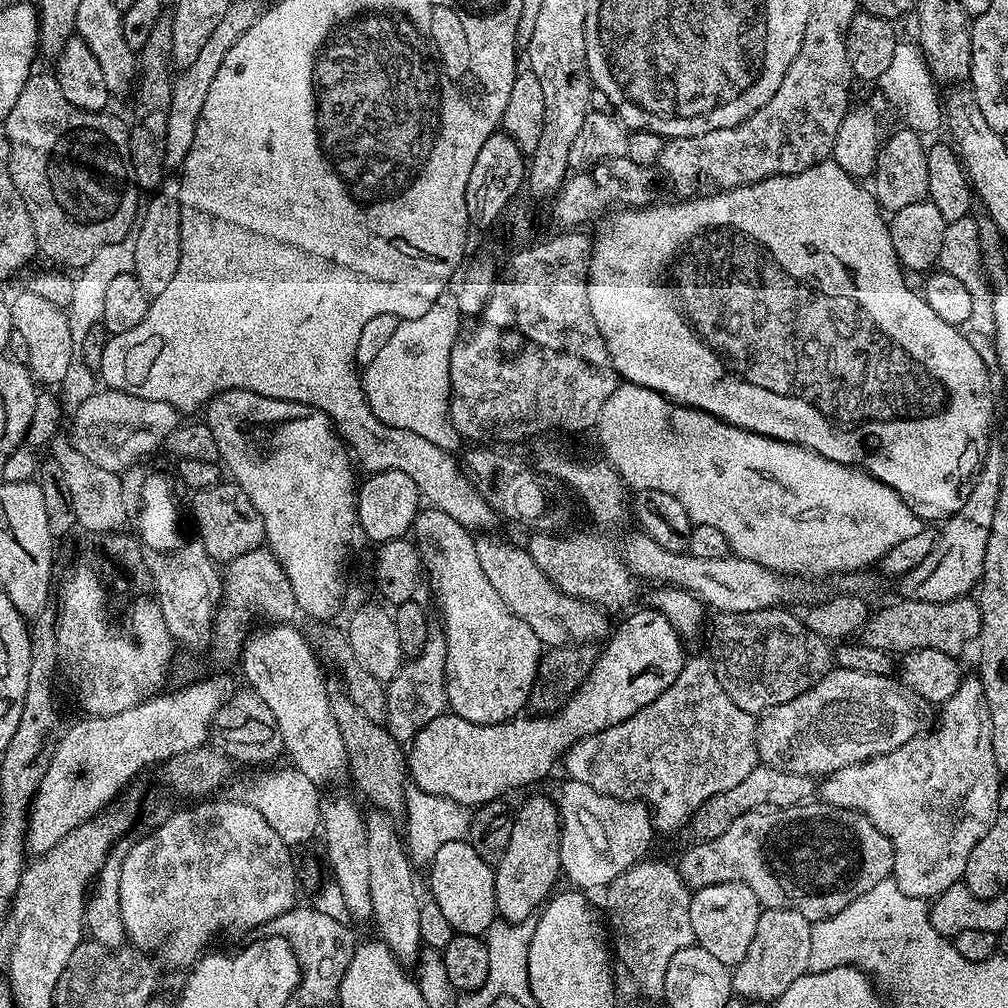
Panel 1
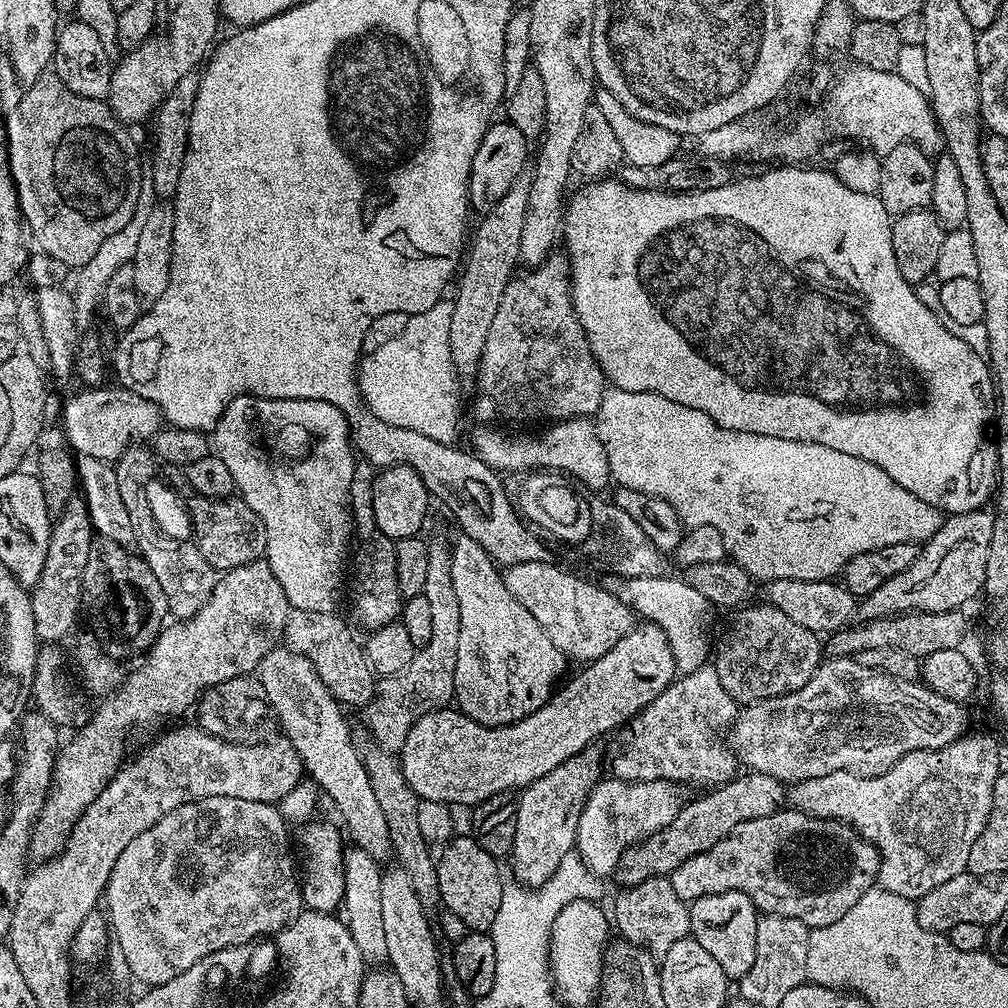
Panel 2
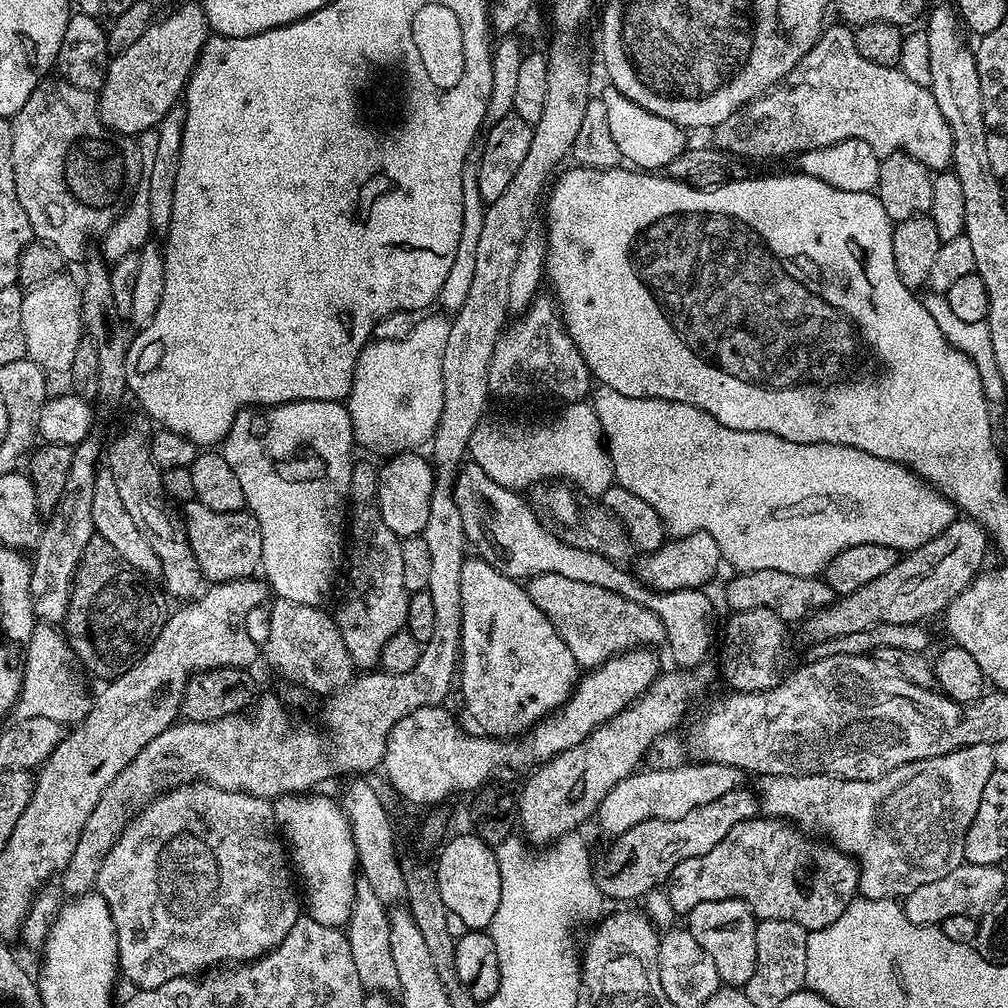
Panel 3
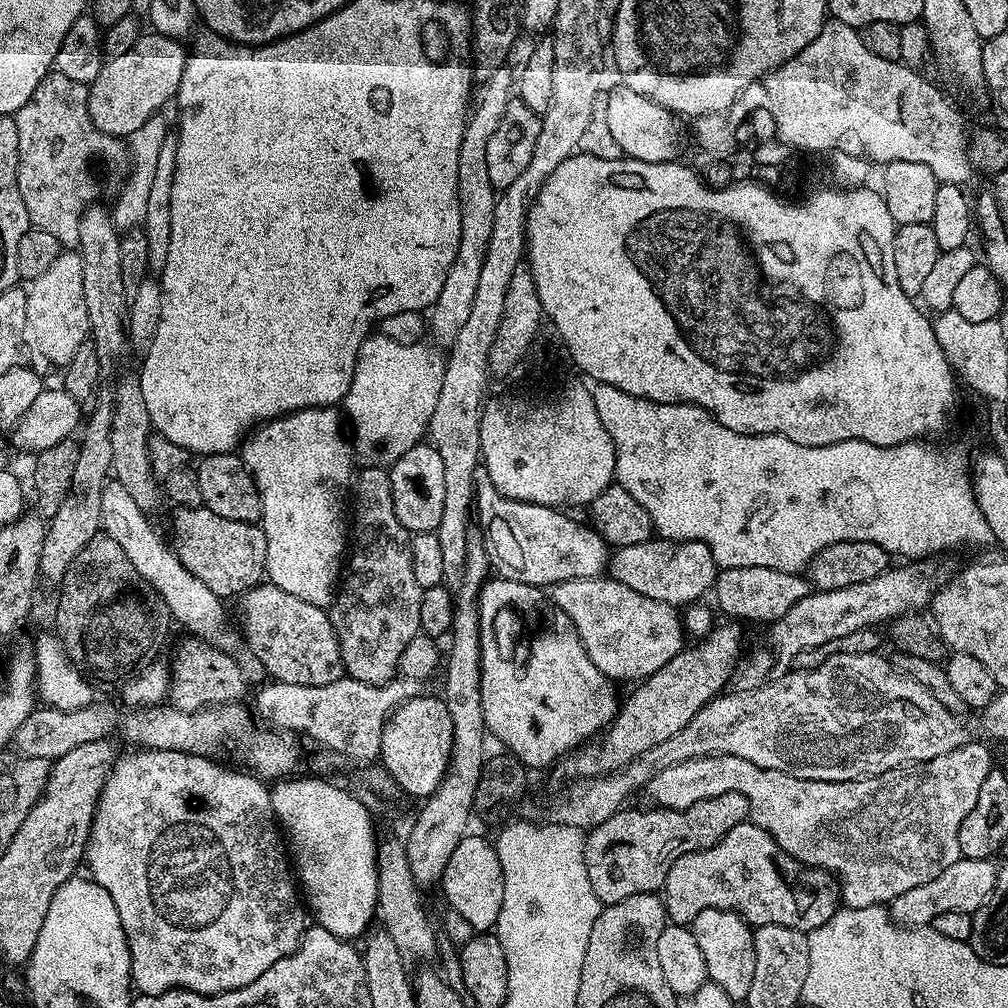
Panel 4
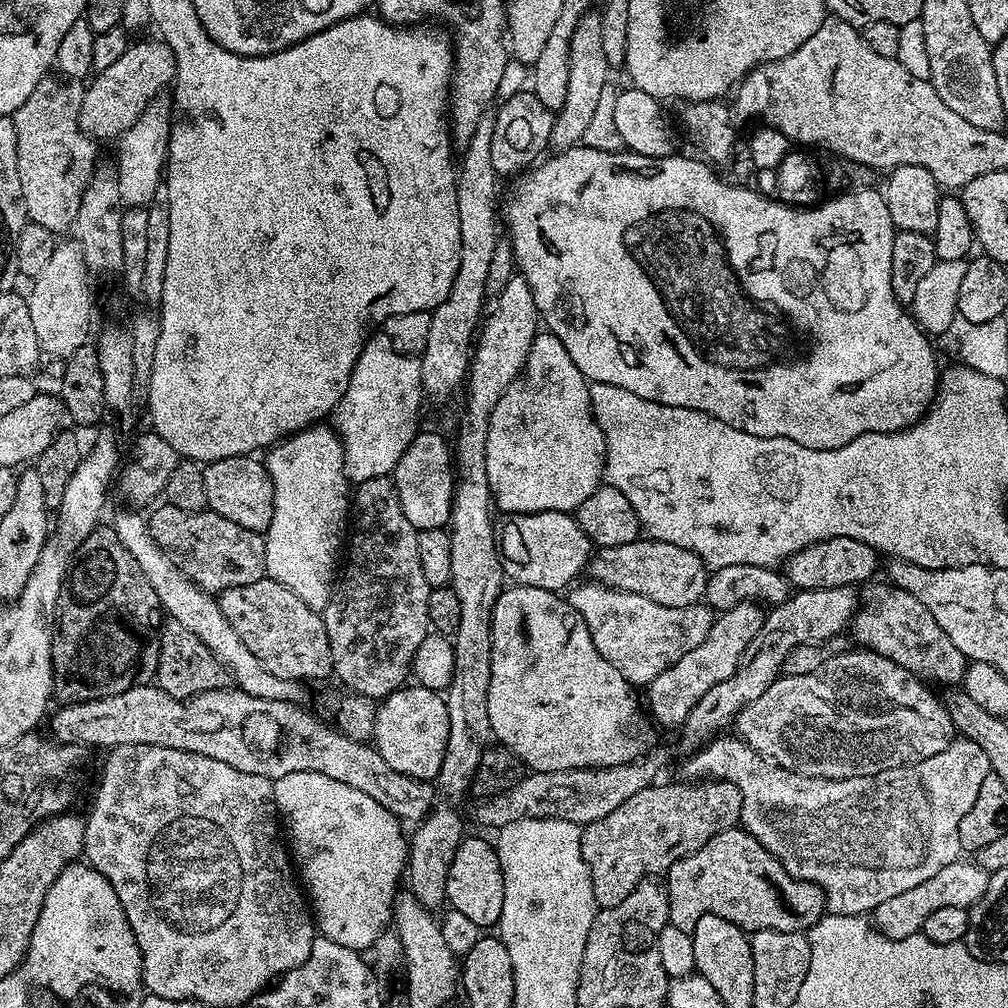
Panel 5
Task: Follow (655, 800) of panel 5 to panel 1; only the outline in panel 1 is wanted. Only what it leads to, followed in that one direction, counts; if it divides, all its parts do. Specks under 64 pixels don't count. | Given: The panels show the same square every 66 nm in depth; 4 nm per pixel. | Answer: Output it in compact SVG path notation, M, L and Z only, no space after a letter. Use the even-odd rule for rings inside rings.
M758 766L738 782L731 790L726 790L704 803L696 813L692 815L690 829L697 841L718 838L734 822L734 818L742 818L742 814L770 808L793 808L796 804L811 801L817 795L818 784L813 777L790 774L781 768L769 768Z

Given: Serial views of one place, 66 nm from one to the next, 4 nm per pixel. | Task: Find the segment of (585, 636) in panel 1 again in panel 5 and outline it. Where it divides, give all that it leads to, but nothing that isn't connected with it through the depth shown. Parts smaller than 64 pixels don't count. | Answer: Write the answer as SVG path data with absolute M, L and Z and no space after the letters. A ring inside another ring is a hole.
M604 582L591 583L577 583L567 593L566 599L574 606L574 610L582 614L590 630L590 638L594 638L594 646L598 646L598 654L602 654L602 658L606 658L606 662L610 662L610 666L617 668L633 686L648 685L651 680L658 678L658 674L662 674L662 670L674 666L674 662L678 662L682 654L690 654L690 650L694 650L694 646L699 646L706 638L706 634L710 634L714 612L707 603L691 604L685 608L658 606L658 602L642 594L623 592L621 588L613 588Z

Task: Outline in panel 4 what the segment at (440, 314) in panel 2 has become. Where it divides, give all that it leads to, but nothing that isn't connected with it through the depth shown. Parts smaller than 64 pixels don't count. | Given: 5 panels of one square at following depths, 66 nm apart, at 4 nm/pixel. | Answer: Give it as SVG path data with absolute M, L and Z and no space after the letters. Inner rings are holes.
M382 334L364 339L342 408L347 423L348 420L352 423L355 455L359 459L361 456L365 465L391 466L406 450L425 439L430 414L434 414L434 406L438 406L444 366L441 353L439 356L428 342L403 344Z

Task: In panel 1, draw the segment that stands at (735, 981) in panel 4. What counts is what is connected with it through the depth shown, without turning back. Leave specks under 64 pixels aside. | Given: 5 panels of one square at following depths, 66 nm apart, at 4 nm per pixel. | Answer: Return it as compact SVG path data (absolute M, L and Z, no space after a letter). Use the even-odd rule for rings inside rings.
M718 882L714 886L695 889L690 902L690 926L694 926L696 944L723 964L734 966L742 962L750 950L750 942L754 942L761 911L754 890L742 882Z

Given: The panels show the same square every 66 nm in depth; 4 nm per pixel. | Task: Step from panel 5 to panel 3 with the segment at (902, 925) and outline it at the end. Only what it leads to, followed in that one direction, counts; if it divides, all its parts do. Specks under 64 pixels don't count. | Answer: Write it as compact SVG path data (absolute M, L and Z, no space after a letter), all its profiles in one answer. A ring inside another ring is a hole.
M963 863L946 878L938 878L938 882L926 882L926 886L918 886L910 895L903 897L902 903L906 918L915 924L927 924L939 926L946 918L954 918L954 914L966 914L977 918L988 912L994 902L1002 894L1006 887L1003 867L991 864L990 866L978 866L977 864Z

